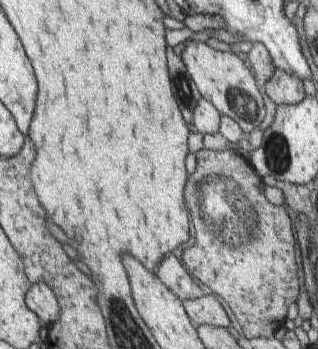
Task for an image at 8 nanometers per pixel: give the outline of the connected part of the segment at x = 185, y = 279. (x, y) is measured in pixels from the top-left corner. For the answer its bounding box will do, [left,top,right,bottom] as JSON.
[156,253,204,300]

